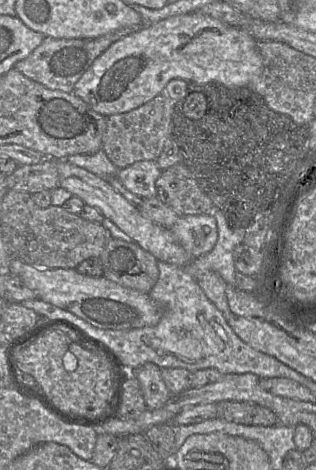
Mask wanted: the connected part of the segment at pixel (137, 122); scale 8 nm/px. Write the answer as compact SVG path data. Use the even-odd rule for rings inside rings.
M159 94L129 112L107 117L102 149L110 161L123 169L138 161L156 161L166 142L172 138L172 118L176 102Z

